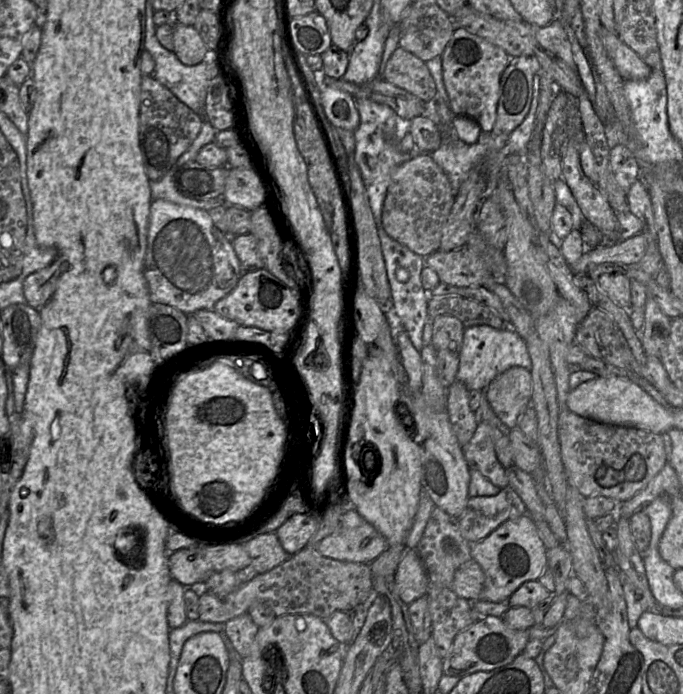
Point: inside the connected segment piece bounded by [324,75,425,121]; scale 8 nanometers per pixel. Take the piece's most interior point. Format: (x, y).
(407, 106)

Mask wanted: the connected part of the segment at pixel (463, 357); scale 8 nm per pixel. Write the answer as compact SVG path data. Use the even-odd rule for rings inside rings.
M488 325L467 327L464 329L459 351L459 369L456 380L463 383L469 391L483 391L495 377L507 369L521 366L530 370L531 364L526 341L510 326L504 329L495 329Z

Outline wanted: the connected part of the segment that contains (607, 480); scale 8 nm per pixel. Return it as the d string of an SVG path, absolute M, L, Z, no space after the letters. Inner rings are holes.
M568 409L559 412L557 434L568 485L574 485L584 501L590 496L605 496L622 504L640 492L667 462L661 434L603 424Z

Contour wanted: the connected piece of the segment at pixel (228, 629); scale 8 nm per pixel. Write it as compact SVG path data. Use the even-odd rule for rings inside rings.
M246 613L227 621L223 635L230 642L232 649L243 659L248 655L259 629Z

